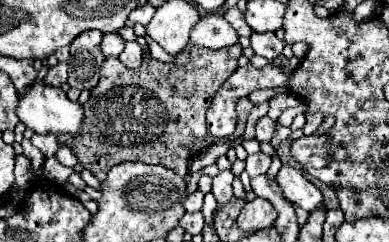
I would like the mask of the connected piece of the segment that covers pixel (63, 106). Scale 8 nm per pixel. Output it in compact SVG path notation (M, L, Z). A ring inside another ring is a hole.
M42 81L28 87L28 93L18 103L18 117L20 121L38 135L70 135L78 137L84 123L84 109L80 103L68 99L68 95L60 87L48 87Z

